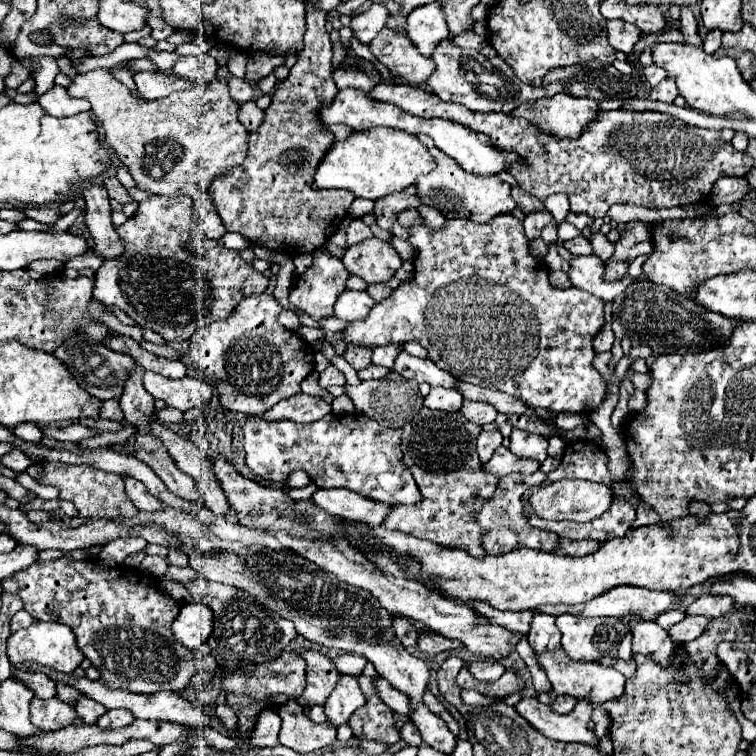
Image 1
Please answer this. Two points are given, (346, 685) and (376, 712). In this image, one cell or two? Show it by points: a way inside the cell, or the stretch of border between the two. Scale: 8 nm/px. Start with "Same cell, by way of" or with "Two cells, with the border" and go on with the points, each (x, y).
Two cells, with the border (348, 722), (353, 712), (356, 712), (367, 703), (367, 697), (361, 690), (358, 677)

